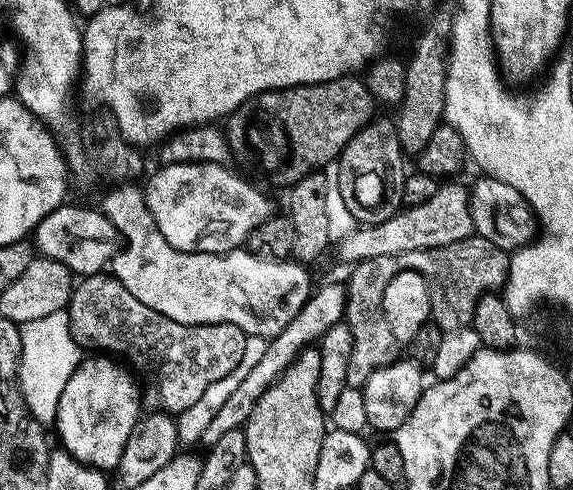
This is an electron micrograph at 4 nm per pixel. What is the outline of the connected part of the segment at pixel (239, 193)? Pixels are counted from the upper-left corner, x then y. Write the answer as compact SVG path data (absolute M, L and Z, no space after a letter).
M169 163L145 183L149 213L173 249L218 255L240 250L249 233L273 214L270 201L229 168L222 163Z

